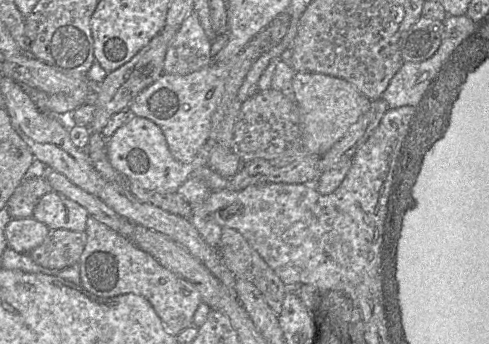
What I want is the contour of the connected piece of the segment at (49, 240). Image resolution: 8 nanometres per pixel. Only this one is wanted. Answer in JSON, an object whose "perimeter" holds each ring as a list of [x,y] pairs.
{"perimeter":[[[50,230],[41,245],[29,252],[32,260],[50,269],[64,269],[79,264],[87,242],[86,232]]]}

